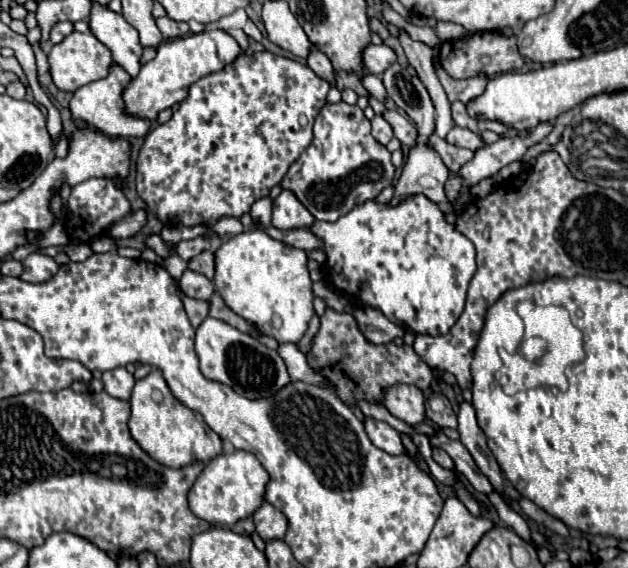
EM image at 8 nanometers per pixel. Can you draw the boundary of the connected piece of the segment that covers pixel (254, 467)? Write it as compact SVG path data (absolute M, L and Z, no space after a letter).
M234 451L232 455L218 455L204 467L194 487L190 489L188 493L190 509L196 517L208 523L232 527L236 521L254 515L254 511L264 503L266 485L268 485L268 473L264 471L264 467L260 467L254 455L248 455L248 451Z

